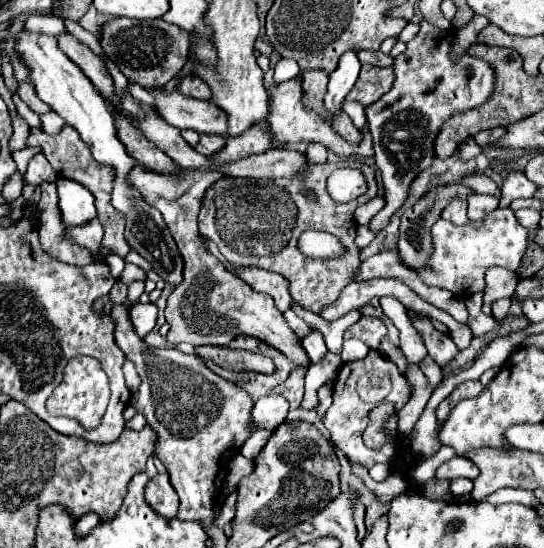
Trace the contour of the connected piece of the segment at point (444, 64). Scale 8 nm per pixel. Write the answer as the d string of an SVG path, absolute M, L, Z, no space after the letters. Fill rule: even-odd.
M421 20L419 34L407 42L407 50L393 58L395 82L381 100L373 102L367 114L367 128L373 136L375 162L381 170L385 186L385 208L371 220L371 228L379 232L389 224L389 218L407 198L407 188L411 180L433 162L433 140L445 120L453 112L461 112L483 104L495 82L495 74L485 60L463 56L457 64L449 60L449 48L455 30L439 30L433 24Z

